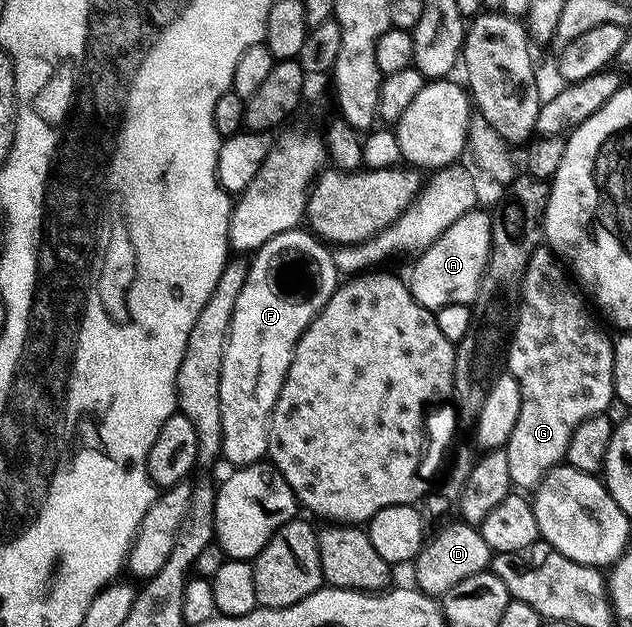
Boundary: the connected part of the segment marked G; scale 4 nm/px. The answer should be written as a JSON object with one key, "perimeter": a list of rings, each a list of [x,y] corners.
{"perimeter":[[[540,247],[533,259],[529,259],[529,267],[523,276],[521,304],[513,325],[513,336],[505,353],[505,365],[511,368],[508,369],[509,375],[517,379],[523,396],[517,427],[513,427],[513,435],[505,447],[505,452],[509,455],[511,484],[519,491],[538,489],[554,469],[566,462],[573,431],[581,427],[585,419],[602,417],[608,412],[610,405],[616,404],[613,387],[615,346],[612,338],[609,339],[603,334],[602,327],[587,310],[588,302],[584,294],[576,288],[565,269],[563,274],[562,268],[564,269],[564,266],[560,258],[547,247]]]}

